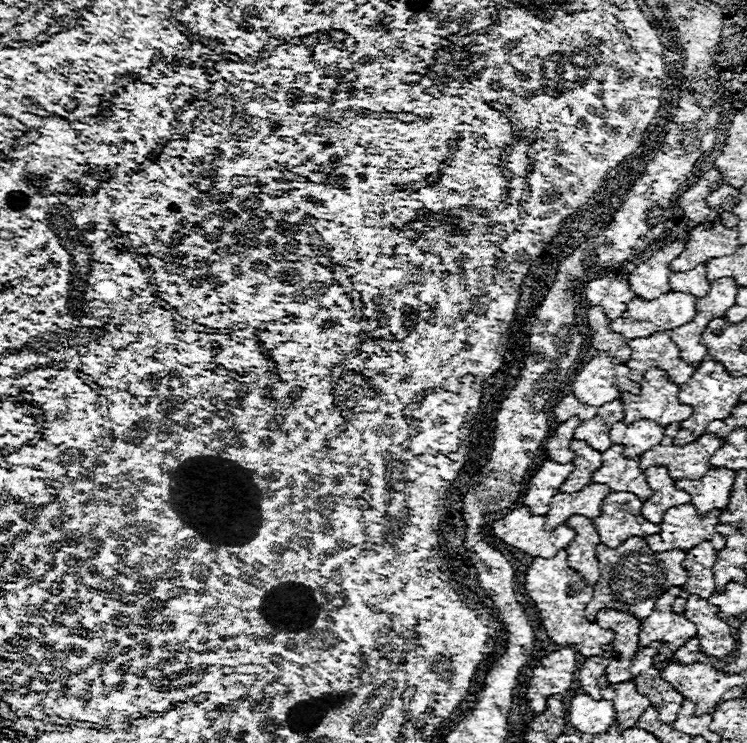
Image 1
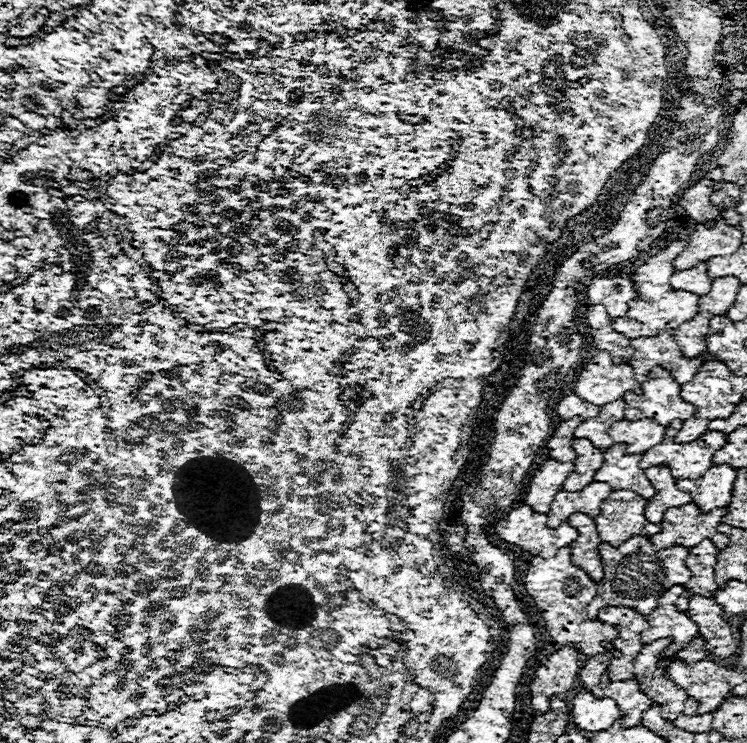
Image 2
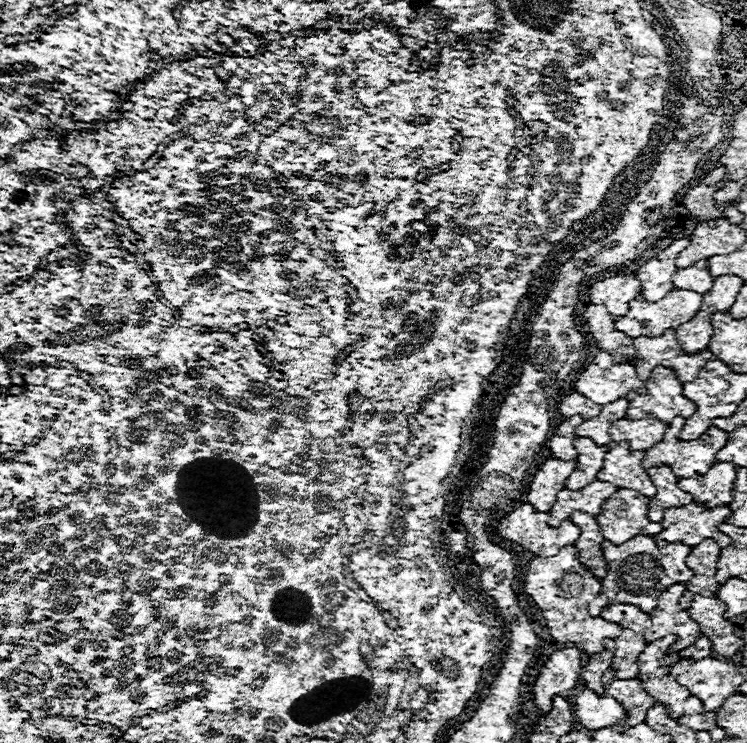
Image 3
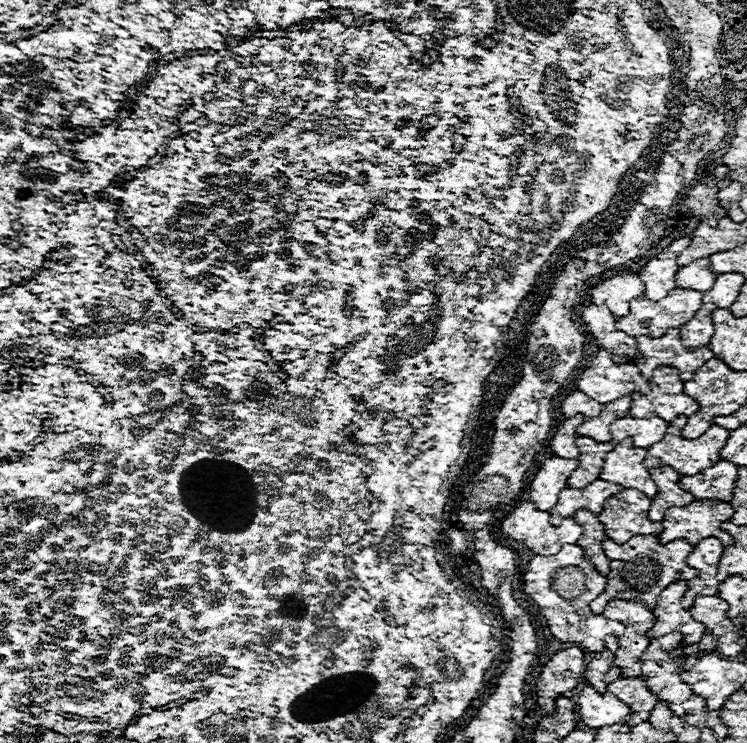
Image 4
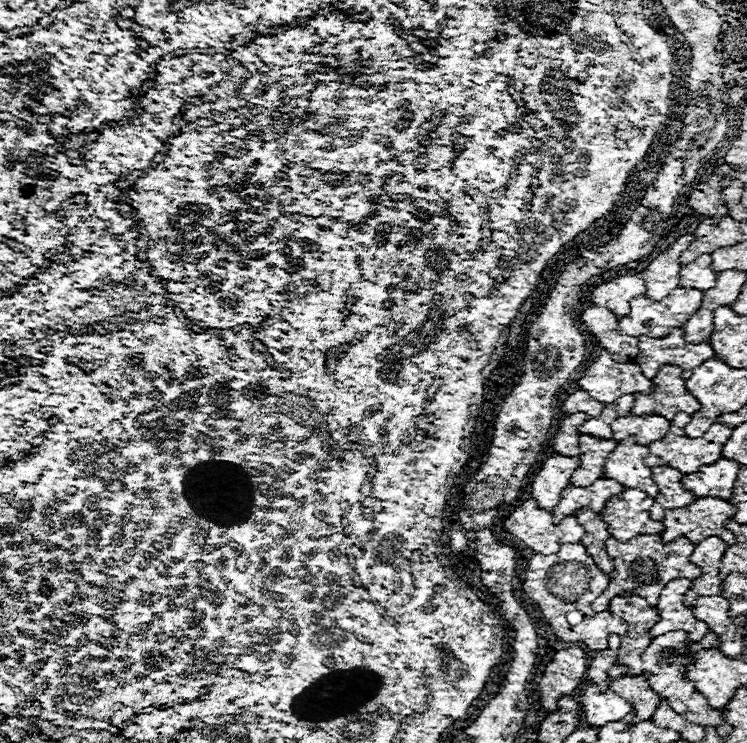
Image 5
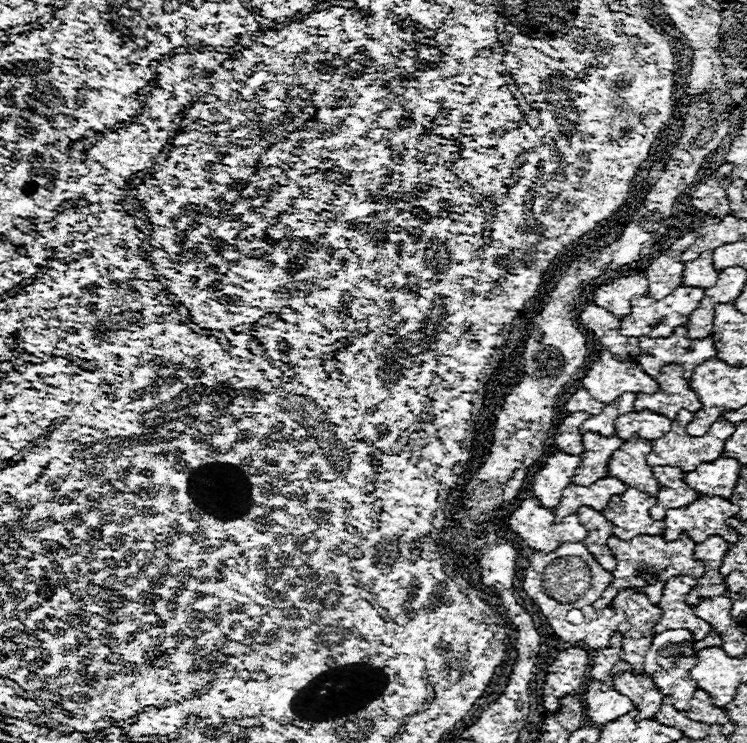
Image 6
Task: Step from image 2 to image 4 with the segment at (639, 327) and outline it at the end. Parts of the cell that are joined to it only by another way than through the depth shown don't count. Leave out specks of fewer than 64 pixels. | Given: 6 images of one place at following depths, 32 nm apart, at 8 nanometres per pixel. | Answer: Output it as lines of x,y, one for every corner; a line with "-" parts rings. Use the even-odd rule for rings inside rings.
672,290
672,294
668,294
668,298
662,298
660,302
648,302
646,298
634,298
630,302
630,314
622,316
616,320
616,330
626,332
632,338
638,336
648,336
648,338
658,338
662,334
662,330
668,328
680,328
682,324
686,324
702,306
702,294
696,290

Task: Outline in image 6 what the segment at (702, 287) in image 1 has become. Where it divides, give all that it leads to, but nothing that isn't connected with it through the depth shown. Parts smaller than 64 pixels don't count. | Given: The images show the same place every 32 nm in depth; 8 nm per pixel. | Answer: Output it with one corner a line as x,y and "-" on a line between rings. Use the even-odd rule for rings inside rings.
712,252
700,254
700,258
688,262
684,266
682,284
684,286
696,286
696,288
712,288
718,280
718,272
712,266

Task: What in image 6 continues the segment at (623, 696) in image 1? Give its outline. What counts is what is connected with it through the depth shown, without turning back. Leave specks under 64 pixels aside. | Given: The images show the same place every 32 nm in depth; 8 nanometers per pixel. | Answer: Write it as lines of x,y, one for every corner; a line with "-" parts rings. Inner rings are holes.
622,672
614,676
612,688
616,688
620,694
624,694
626,698
634,702
638,710
636,718
652,718
652,714
660,710
660,704
664,700
664,696
654,688
648,674

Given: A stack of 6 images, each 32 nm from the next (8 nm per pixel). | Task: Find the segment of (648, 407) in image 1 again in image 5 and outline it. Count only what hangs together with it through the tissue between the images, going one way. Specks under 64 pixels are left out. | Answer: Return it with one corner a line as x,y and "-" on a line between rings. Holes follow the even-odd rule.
664,366
652,378
654,390
652,394
634,394
634,408
630,414
644,416
656,414
666,420
674,420
678,412
694,414
700,410
700,402
688,394
684,380
680,378
682,370
676,366

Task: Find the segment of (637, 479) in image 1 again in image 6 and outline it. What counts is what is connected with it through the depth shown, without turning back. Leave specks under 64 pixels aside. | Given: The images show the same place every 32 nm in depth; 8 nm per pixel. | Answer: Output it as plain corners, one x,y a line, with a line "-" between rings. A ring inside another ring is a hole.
638,438
624,440
608,462
608,476
618,478
628,488
636,486
638,490
656,496
658,482
652,478
652,468
646,464
646,456
650,454
650,450
652,446
646,440
638,440

